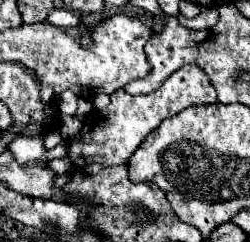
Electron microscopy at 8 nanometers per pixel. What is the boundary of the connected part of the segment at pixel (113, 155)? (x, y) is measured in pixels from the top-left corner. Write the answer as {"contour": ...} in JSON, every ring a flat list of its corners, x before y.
{"contour":[[185,64,185,68,173,72,161,84,161,88,149,94,131,96,121,88,111,94,111,102,107,108,93,110,93,114,85,118,83,130,69,142,69,156,75,166,83,166,83,162,97,162,105,166,127,164,127,160,133,156,145,136,165,118,175,116,189,104,211,104,215,100,217,94,213,92,213,84,209,84,209,78,205,76,205,72,201,72,201,68,197,68,197,64]]}

